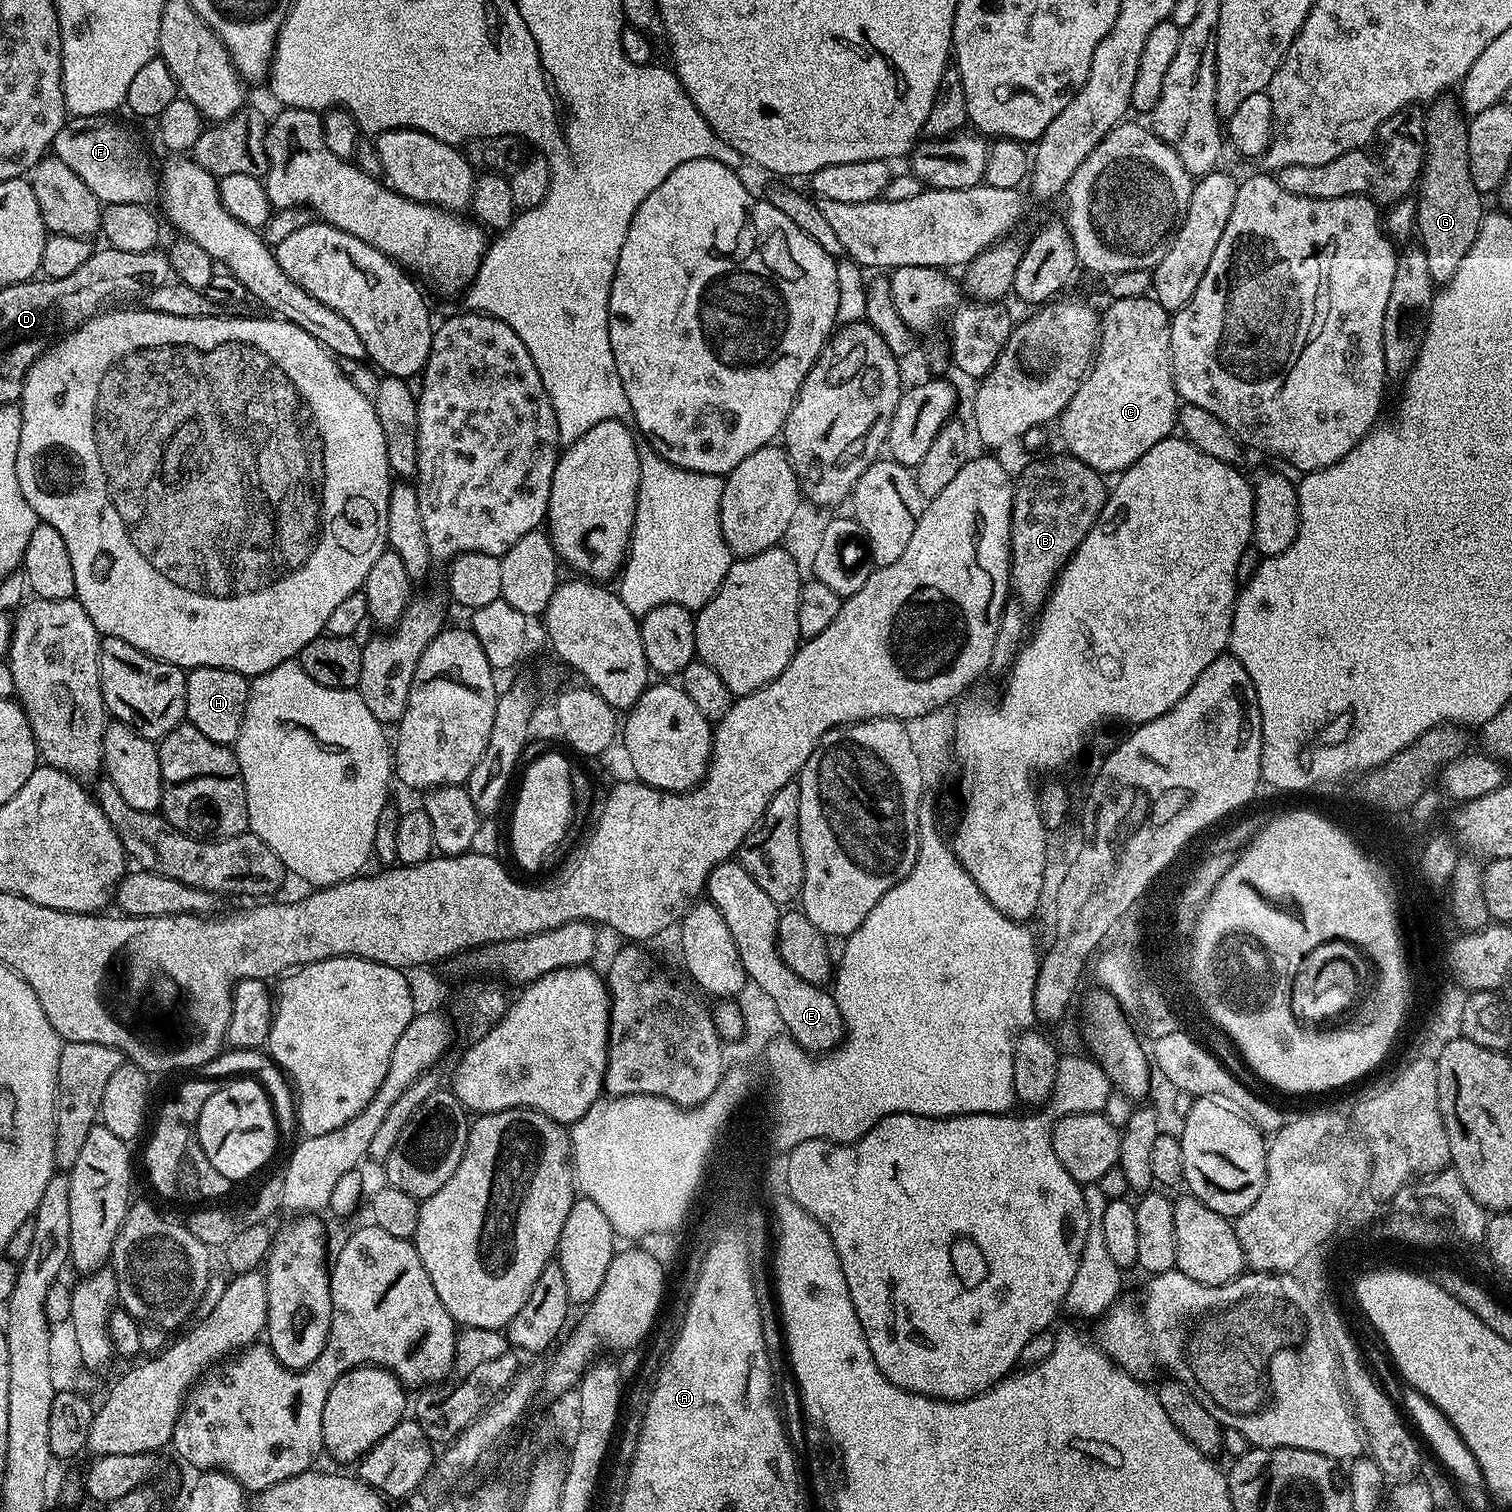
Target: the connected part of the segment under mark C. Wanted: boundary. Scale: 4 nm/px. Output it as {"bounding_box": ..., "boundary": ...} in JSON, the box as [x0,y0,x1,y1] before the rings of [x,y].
{"bounding_box":[1058,295,1178,474],"boundary":[[[1151,295],[1112,300],[1100,318],[1100,346],[1088,375],[1078,386],[1074,398],[1058,417],[1060,436],[1067,451],[1086,466],[1101,474],[1125,472],[1150,446],[1173,435],[1178,424],[1178,397],[1172,377],[1172,347],[1170,314]]]}

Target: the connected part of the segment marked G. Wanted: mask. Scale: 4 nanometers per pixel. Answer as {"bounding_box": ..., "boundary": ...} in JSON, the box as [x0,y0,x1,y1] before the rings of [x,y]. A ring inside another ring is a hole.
{"bounding_box":[1415,94,1486,285],"boundary":[[[1445,94],[1433,101],[1426,112],[1424,138],[1424,170],[1418,181],[1418,205],[1415,231],[1420,232],[1418,243],[1426,254],[1430,278],[1437,285],[1447,284],[1462,266],[1462,258],[1470,254],[1474,238],[1478,238],[1480,224],[1486,215],[1482,193],[1470,178],[1470,150],[1468,149],[1468,120],[1455,99]]]}

